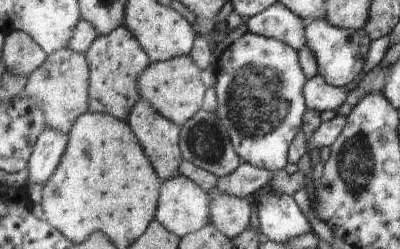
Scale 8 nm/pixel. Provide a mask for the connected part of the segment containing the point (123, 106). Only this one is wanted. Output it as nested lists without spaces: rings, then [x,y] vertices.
[[[121,26],[113,33],[97,35],[85,53],[89,66],[88,112],[110,114],[126,122],[129,113],[140,100],[137,79],[149,66],[149,56],[128,27]]]

